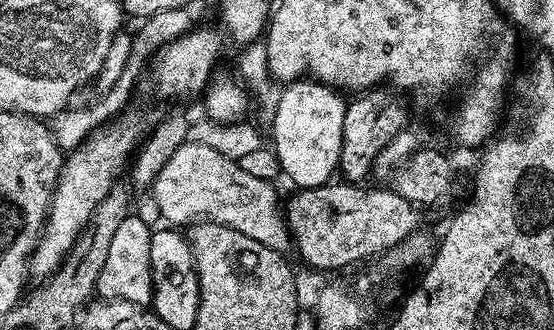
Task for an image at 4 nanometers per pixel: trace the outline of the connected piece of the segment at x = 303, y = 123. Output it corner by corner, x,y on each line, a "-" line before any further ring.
303,79
289,82
278,94
278,106
272,122
274,143
272,150
278,156
279,167
284,177
298,189
311,189
331,184
332,175
339,172
341,136
347,102
339,90
323,85
321,81

